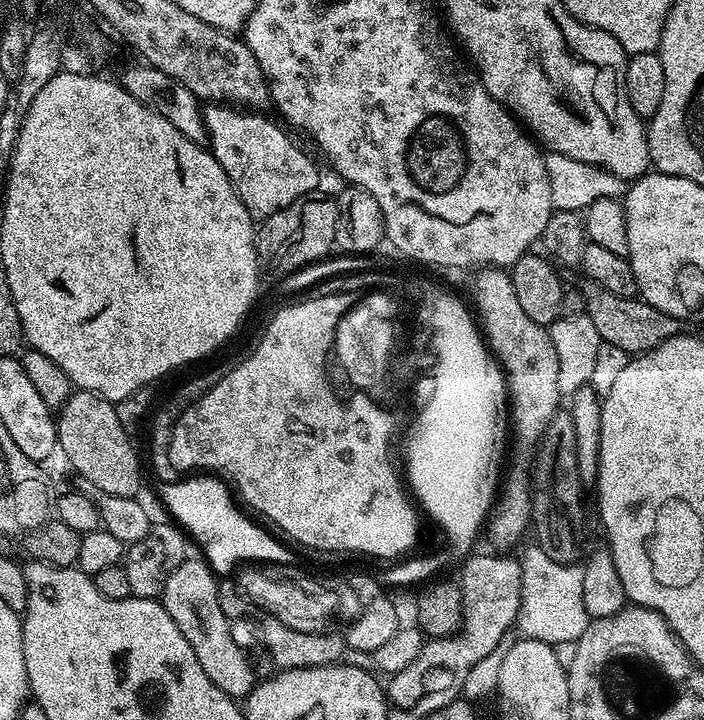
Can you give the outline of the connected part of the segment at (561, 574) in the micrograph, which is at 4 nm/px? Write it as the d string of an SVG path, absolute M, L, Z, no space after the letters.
M532 544L520 556L522 570L522 598L516 616L517 631L529 640L547 644L574 641L590 628L590 617L586 610L587 596L584 594L584 570L578 564L560 564L546 557L539 545Z

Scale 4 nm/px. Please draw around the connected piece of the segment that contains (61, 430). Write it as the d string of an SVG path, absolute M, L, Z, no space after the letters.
M73 391L72 395L58 410L56 416L56 443L59 451L64 451L68 464L88 484L96 487L97 493L136 496L140 488L140 456L132 445L130 432L118 420L116 405L111 400L103 400L93 392Z

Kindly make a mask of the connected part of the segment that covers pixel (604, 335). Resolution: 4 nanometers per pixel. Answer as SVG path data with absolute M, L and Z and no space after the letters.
M584 278L578 284L578 289L585 299L585 313L594 322L601 341L610 346L618 346L618 350L626 350L629 354L649 352L657 348L671 336L681 335L682 321L673 316L662 314L662 310L654 310L646 301L613 294L606 286L598 286L598 282Z

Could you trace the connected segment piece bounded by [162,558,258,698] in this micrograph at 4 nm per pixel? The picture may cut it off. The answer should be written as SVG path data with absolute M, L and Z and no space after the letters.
M189 558L183 560L166 578L166 586L162 593L162 603L166 614L174 618L174 626L182 630L182 638L190 642L190 650L194 650L194 658L206 670L206 678L218 686L227 696L247 698L258 683L258 676L252 673L252 664L246 653L240 649L236 636L232 633L233 621L222 610L220 605L220 584L217 573L207 559Z

